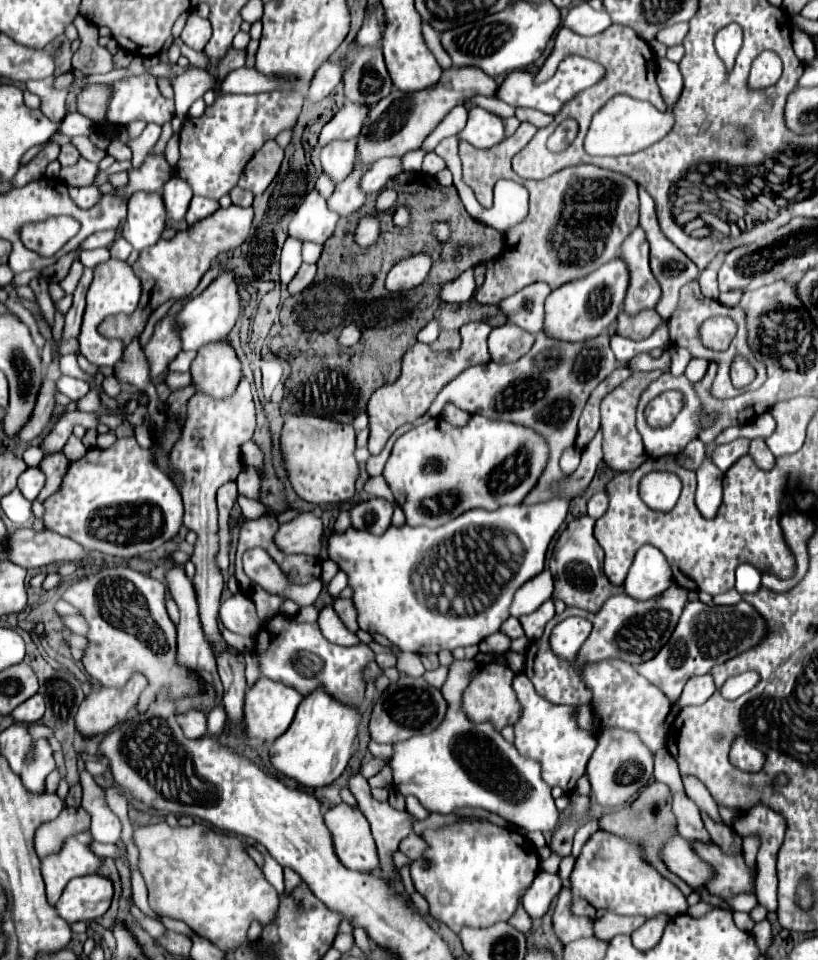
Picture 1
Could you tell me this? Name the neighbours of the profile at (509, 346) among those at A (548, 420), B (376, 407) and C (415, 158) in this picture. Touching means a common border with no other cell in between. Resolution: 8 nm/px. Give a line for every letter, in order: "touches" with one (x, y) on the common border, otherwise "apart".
A: touches (519, 357)
B: touches (487, 345)
C: apart

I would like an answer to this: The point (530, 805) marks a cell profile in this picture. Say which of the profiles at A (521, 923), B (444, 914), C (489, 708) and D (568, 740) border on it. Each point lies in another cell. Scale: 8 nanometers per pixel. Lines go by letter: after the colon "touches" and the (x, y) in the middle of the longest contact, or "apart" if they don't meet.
A: apart
B: touches (515, 827)
C: touches (465, 711)
D: touches (537, 760)

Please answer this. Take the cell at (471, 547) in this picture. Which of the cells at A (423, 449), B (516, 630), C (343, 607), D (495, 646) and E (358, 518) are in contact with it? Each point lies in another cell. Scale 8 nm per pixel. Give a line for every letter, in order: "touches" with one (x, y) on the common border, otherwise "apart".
A: touches (461, 514)
B: touches (503, 622)
C: touches (357, 612)
D: touches (487, 636)
E: touches (370, 532)

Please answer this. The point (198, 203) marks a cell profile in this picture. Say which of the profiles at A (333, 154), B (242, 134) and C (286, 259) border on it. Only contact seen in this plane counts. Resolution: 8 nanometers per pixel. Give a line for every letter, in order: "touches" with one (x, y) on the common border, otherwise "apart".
A: apart
B: touches (205, 196)
C: apart

